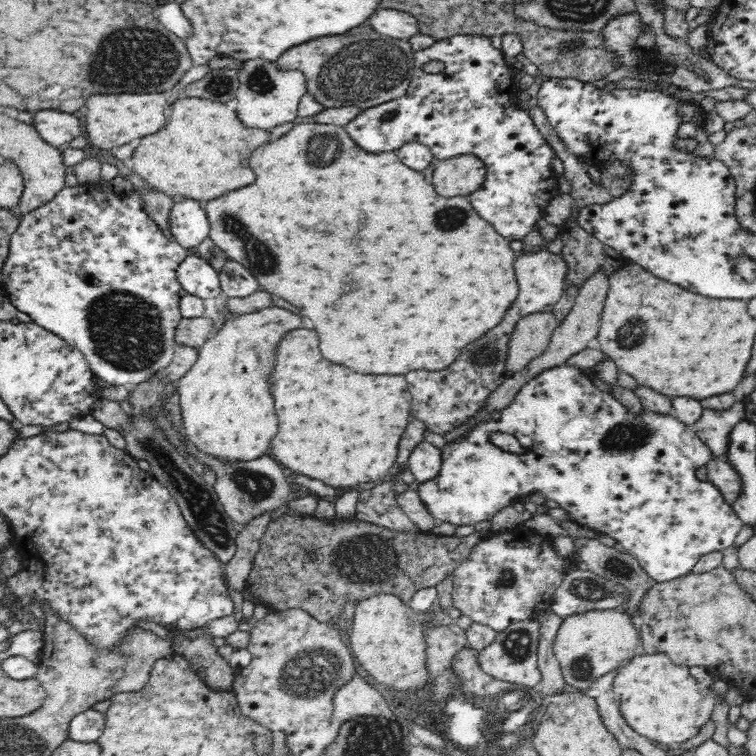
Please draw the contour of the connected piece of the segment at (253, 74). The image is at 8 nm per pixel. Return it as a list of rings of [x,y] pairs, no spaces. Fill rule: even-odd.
[[[262,58],[245,60],[242,62],[242,67],[238,71],[239,87],[235,94],[238,103],[235,111],[246,126],[268,131],[274,128],[274,126],[280,126],[280,124],[286,124],[286,122],[293,122],[293,120],[296,120],[297,106],[300,104],[302,96],[307,93],[306,77],[302,71],[283,71],[278,69],[278,63],[276,63],[276,61],[263,60]]]

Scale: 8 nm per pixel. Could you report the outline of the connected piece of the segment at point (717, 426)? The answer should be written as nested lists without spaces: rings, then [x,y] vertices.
[[[745,400],[735,402],[729,410],[705,409],[700,420],[688,427],[708,446],[714,458],[719,458],[728,452],[732,430],[742,420],[746,421]]]

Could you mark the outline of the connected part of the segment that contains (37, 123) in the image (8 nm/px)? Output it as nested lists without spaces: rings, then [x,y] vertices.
[[[46,109],[35,111],[33,118],[33,126],[40,137],[52,146],[62,148],[82,134],[80,120],[72,113]]]

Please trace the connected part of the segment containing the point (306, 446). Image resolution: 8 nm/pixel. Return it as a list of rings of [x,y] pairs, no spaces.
[[[292,330],[288,332],[278,346],[278,364],[270,376],[272,396],[276,400],[278,414],[278,434],[270,444],[270,452],[290,470],[300,474],[310,474],[320,478],[334,488],[360,488],[382,480],[388,470],[394,466],[398,456],[400,438],[408,426],[412,396],[404,376],[394,374],[356,374],[340,364],[328,362],[320,354],[320,338],[314,330]]]

